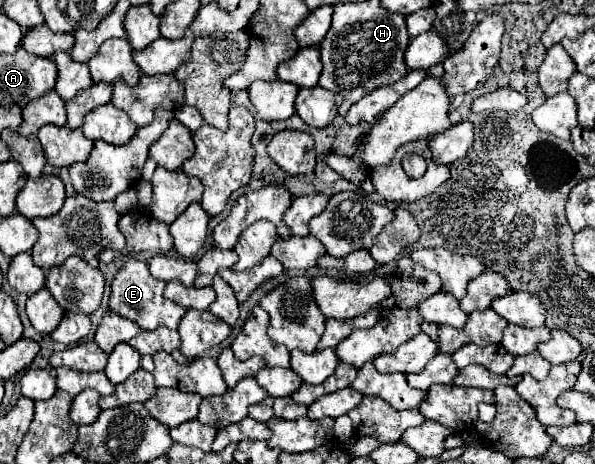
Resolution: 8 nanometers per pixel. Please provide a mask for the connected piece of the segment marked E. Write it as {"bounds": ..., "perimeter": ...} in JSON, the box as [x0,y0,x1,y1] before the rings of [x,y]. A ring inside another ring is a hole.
{"bounds":[109,258,187,330],"perimeter":[[[127,258],[111,282],[109,310],[123,316],[123,318],[133,320],[135,324],[139,324],[141,330],[155,330],[159,326],[177,328],[179,320],[183,318],[183,314],[187,310],[183,306],[163,298],[163,288],[165,288],[165,280],[153,278],[145,262],[135,260],[135,258]]]}

